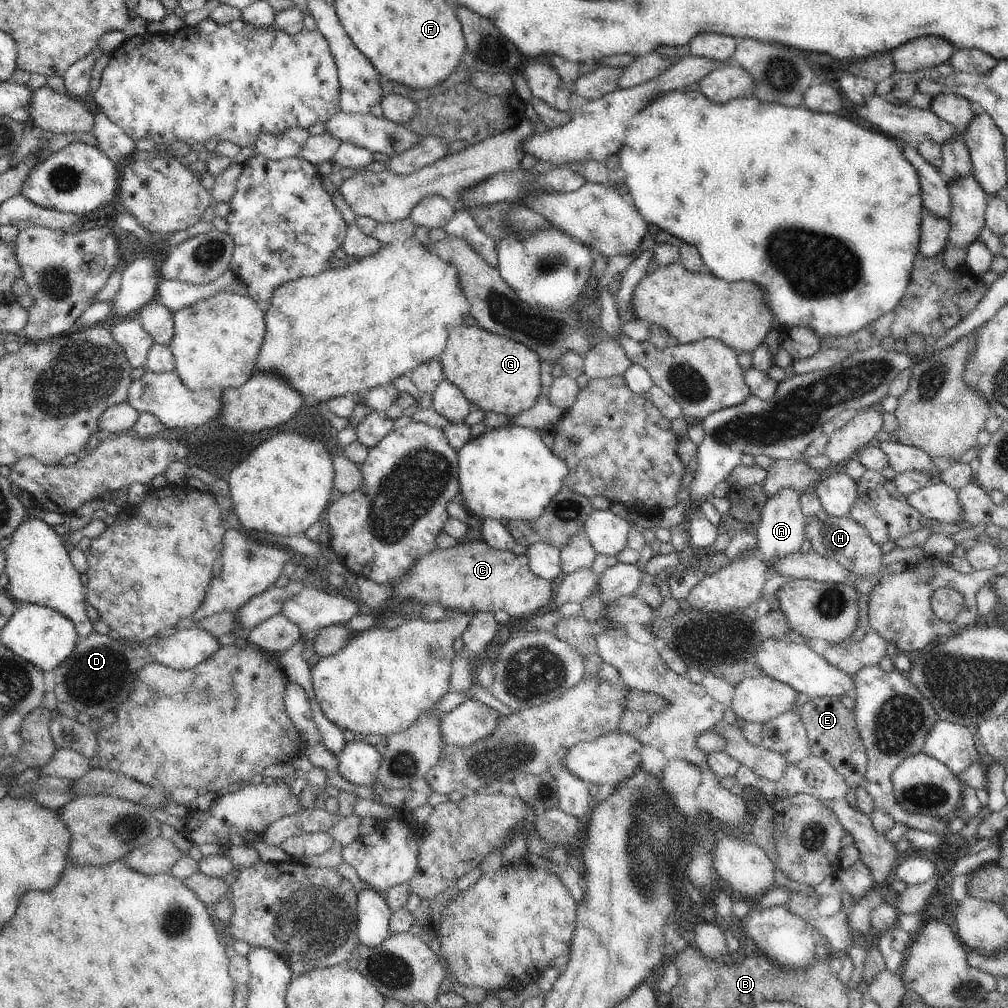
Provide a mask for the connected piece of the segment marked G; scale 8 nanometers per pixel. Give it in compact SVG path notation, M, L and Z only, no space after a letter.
M460 324L450 329L446 346L438 360L442 363L446 380L458 386L472 406L483 411L493 410L514 417L533 406L541 392L539 354L510 337L488 332L480 325Z

